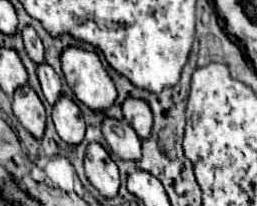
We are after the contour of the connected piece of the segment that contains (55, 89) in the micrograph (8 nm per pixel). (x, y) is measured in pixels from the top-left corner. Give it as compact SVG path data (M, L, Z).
M41 62L37 66L37 76L39 76L39 82L41 82L41 88L43 88L43 94L45 94L47 102L55 104L55 100L61 94L61 80L59 80L59 76L55 74L55 70L47 62Z

